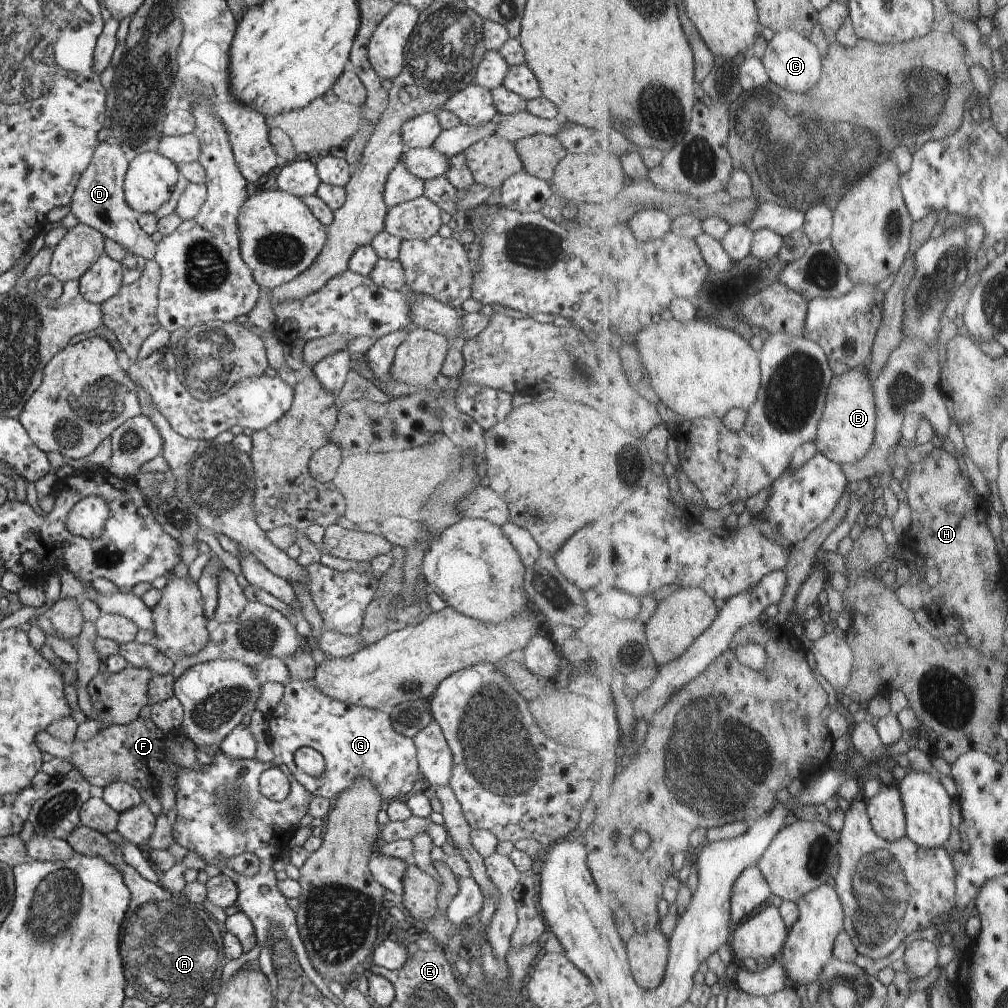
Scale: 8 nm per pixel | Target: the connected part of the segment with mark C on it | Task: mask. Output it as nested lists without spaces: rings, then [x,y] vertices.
[[[786,29],[777,33],[768,44],[764,60],[772,80],[796,92],[809,91],[824,76],[825,58],[820,52],[820,46],[816,46],[807,35],[797,30]]]

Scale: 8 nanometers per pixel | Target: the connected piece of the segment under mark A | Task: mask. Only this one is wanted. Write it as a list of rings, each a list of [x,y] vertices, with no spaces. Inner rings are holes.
[[[78,825],[66,839],[68,844],[80,855],[89,857],[102,857],[108,861],[122,875],[130,891],[129,907],[121,926],[122,960],[124,975],[126,977],[126,998],[140,997],[151,1006],[159,1001],[174,1002],[175,1000],[196,1000],[192,1004],[198,1004],[208,993],[214,993],[219,988],[220,967],[218,956],[222,956],[221,944],[224,935],[224,925],[216,922],[214,915],[206,907],[190,903],[182,895],[173,895],[163,889],[158,882],[152,882],[140,876],[133,866],[130,866],[124,858],[121,848],[111,841],[104,833],[98,832],[86,825]]]

